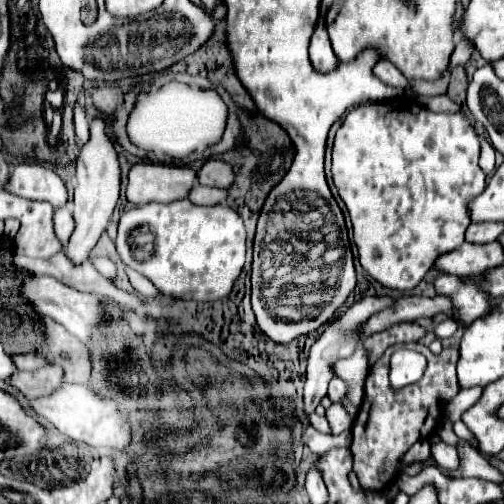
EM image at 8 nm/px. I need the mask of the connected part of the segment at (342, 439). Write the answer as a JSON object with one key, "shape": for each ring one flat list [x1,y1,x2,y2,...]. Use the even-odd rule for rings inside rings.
{"shape":[[308,422,304,426,302,434,304,434,304,442,316,454,324,454,330,448,338,448,338,446,348,446,350,444,350,432,342,432,340,436,326,436,326,434,320,434,318,430,314,430]]}

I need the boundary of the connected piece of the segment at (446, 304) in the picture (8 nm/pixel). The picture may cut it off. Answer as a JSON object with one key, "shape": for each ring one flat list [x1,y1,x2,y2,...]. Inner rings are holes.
{"shape":[[404,296,398,298,396,304,392,308,386,308,378,314,374,314,374,318,370,318,370,322,362,328,362,336,368,338,370,334,382,332,384,328,390,328,398,322,415,322,426,329,426,336,421,342,426,346,436,338,433,332,434,325,432,323,423,322,440,322,446,319,452,310,452,300,448,296,434,296,434,298,424,298,424,296],[424,316,434,316,432,318,424,318],[419,318,419,319,418,319]]}

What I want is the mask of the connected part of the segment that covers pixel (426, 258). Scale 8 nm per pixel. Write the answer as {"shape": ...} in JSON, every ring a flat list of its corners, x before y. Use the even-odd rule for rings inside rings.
{"shape":[[400,96,394,98,390,102,378,102,378,104,360,104,356,108,352,108,342,126,336,132,334,138,334,150,332,150,332,178,334,184,338,188,340,198,344,200,348,212,350,212,350,220,352,220,352,230,354,230,354,242,358,246,358,254,360,254,360,264,362,268,374,278,378,280,382,286,392,288,392,290,412,290,422,278,424,274,430,270,430,266,436,262,438,256,458,248,464,242,464,232,470,226,470,214,468,214,468,204,482,194,484,190,484,172,478,166,478,158,480,158,480,136,476,134,476,130,472,128,470,118,466,118,462,112,456,114,436,114,426,110,422,104,418,104,414,98,410,96]]}

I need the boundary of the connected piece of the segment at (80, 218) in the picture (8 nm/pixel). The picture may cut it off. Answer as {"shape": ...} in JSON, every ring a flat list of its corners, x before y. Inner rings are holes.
{"shape":[[98,116,90,122,90,138,80,148,76,158,76,186,74,186,74,220,76,228,70,242,64,246,68,258,82,264,88,260,90,250,96,246,100,234,106,230,108,218,114,212,114,206,120,198,120,162,118,152,114,148,112,134,108,132,108,120]]}

